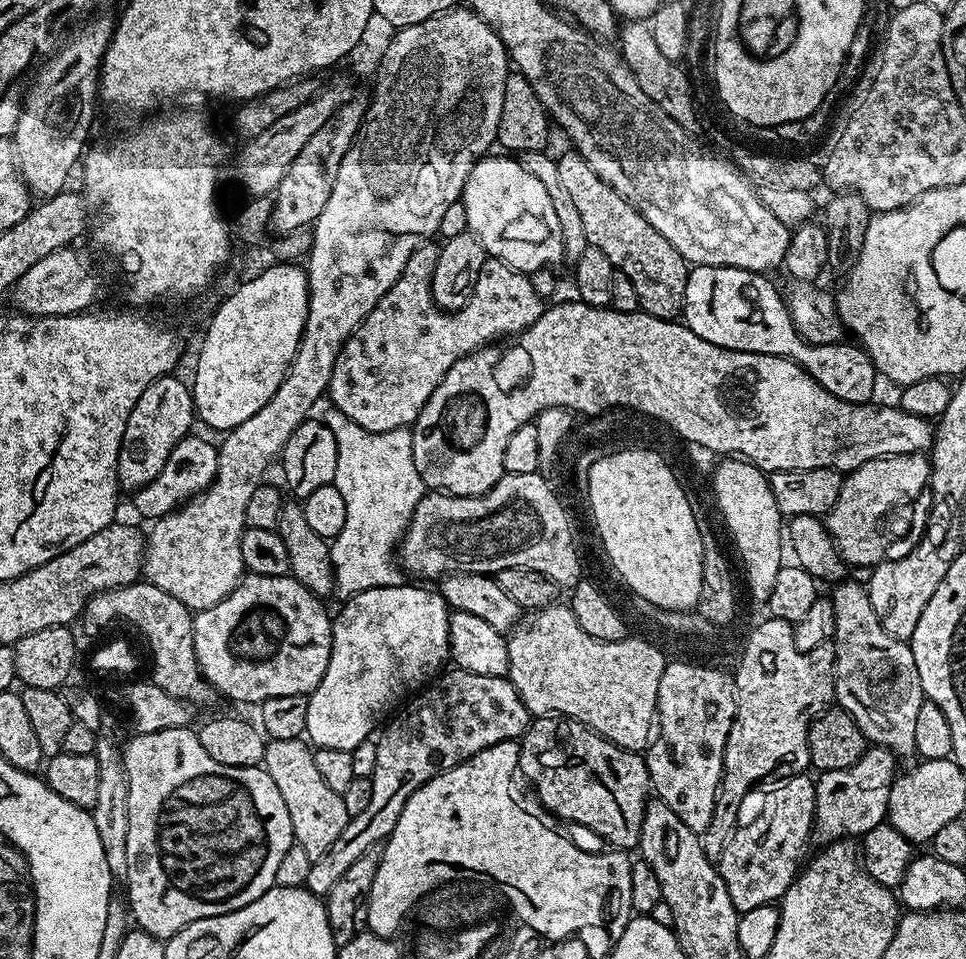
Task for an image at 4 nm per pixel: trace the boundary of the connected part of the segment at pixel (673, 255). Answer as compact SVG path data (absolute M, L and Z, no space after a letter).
M567 150L558 156L556 165L562 187L574 201L578 215L582 217L582 226L586 229L586 238L590 244L598 246L606 258L615 266L616 271L626 274L638 294L638 302L643 311L663 320L676 320L684 310L684 295L688 281L689 263L642 218L642 214L618 190L614 190L575 150Z

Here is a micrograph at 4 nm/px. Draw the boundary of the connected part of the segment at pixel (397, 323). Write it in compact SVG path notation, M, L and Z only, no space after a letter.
M425 242L418 250L414 250L414 254L410 254L410 262L406 262L398 282L394 282L378 306L370 310L368 317L356 328L356 333L344 343L334 362L326 393L327 399L332 399L331 407L371 432L408 428L415 424L422 406L426 406L430 394L434 394L446 370L450 370L454 362L491 345L499 336L515 337L538 322L546 307L545 297L534 290L531 275L512 269L500 260L488 258L478 274L470 302L456 312L445 312L432 297L432 271L436 265L437 251L435 243Z

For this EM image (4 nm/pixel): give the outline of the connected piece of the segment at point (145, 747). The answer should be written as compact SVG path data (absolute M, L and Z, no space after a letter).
M191 727L158 730L154 734L136 734L128 745L122 748L125 774L129 786L129 830L126 835L126 857L128 872L128 896L126 903L130 909L131 919L135 927L142 932L148 932L162 941L167 942L171 936L176 936L190 922L198 922L202 918L210 918L218 914L233 912L245 908L250 902L262 898L266 890L276 884L278 865L286 850L294 843L290 814L286 810L286 802L282 802L282 794L278 794L278 786L274 786L270 774L266 774L263 767L243 768L242 766L222 766L222 762L214 762L202 747L199 735Z

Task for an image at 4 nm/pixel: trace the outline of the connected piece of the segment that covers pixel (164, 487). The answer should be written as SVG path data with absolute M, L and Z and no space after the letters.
M189 434L170 450L170 458L166 458L166 466L162 466L162 474L154 478L145 488L140 488L134 493L136 512L145 522L159 520L167 512L175 512L181 504L201 495L207 490L216 477L218 458L220 453L215 443L203 440L197 434Z

